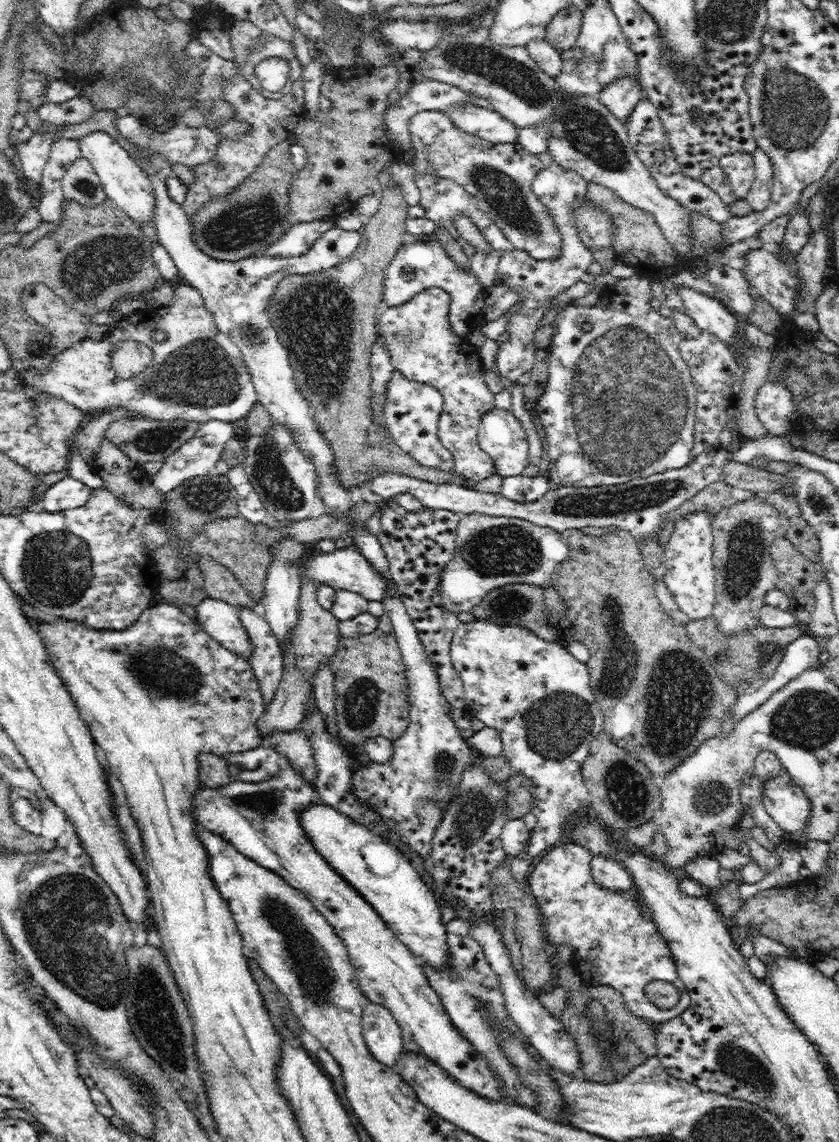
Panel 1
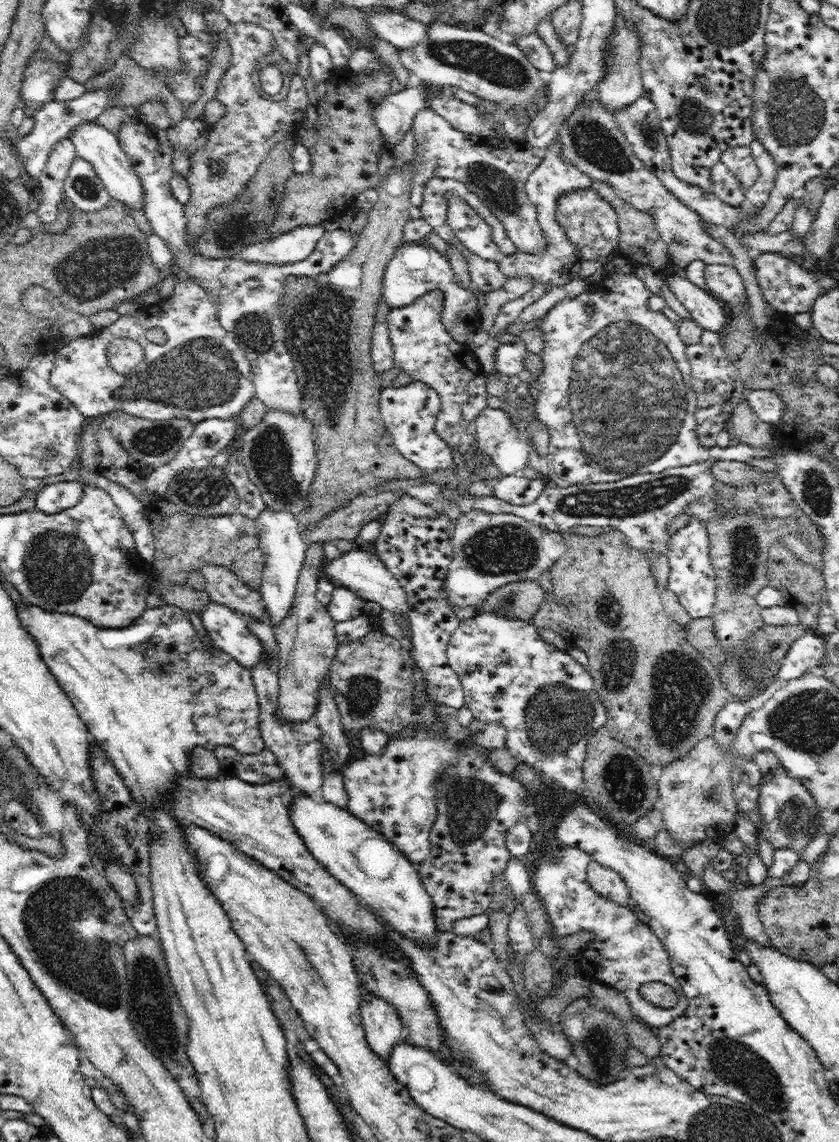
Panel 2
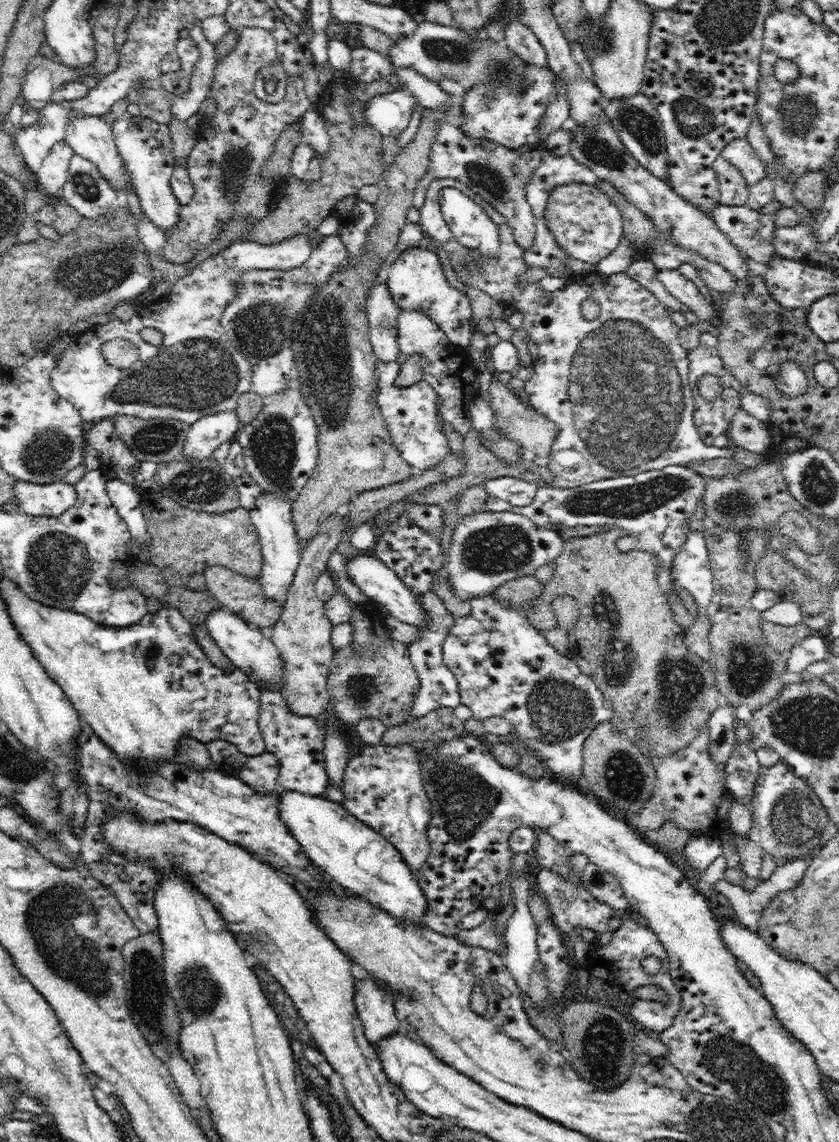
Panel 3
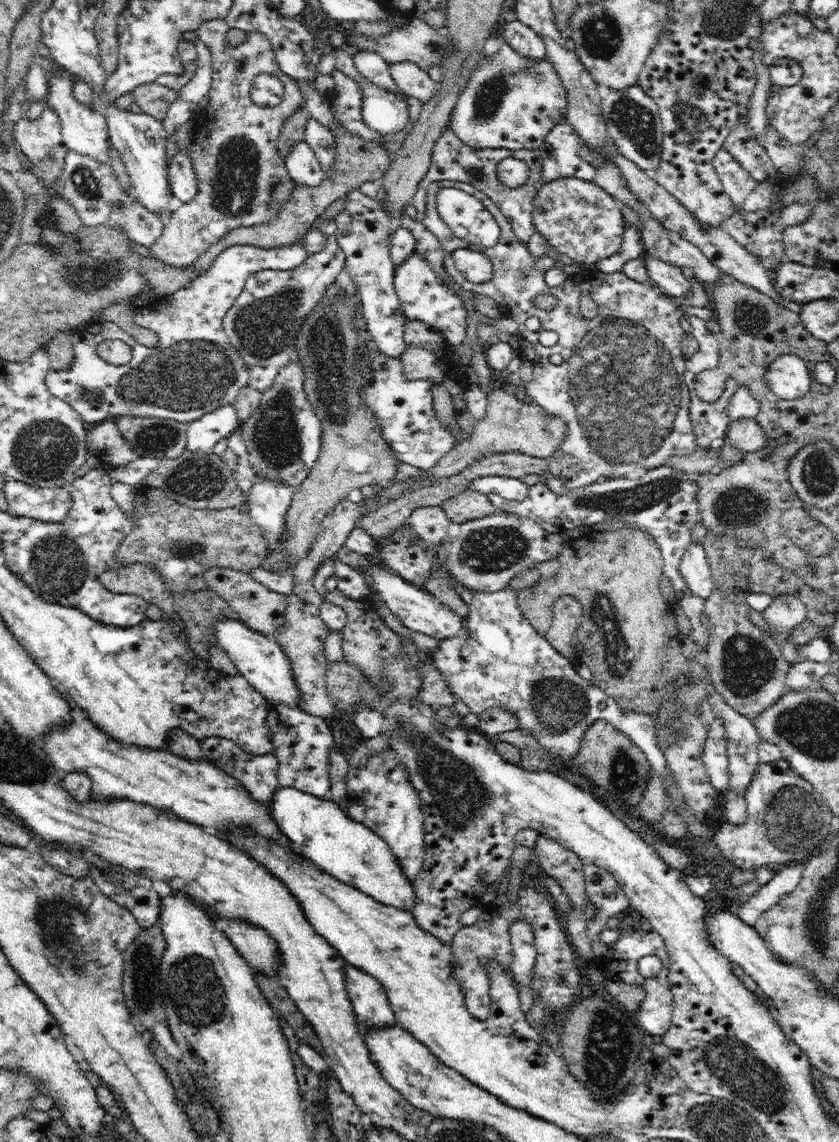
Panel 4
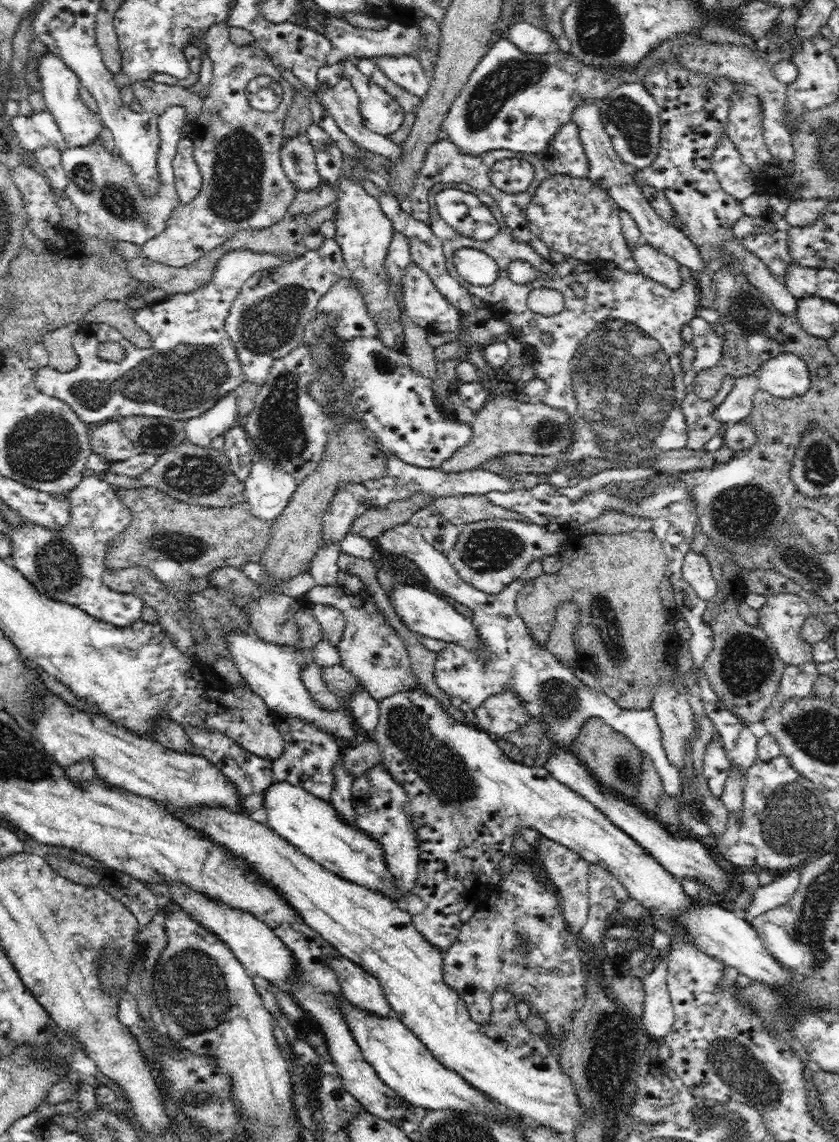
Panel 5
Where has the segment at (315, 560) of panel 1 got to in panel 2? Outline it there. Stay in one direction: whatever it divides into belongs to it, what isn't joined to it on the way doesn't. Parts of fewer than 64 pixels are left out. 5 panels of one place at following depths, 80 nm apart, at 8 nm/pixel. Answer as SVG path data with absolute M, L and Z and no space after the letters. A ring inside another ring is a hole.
M359 548L340 554L336 560L326 561L322 566L323 576L328 577L337 586L346 587L348 590L357 593L367 603L378 603L383 609L390 610L395 616L404 615L408 617L405 590L393 577L390 570L377 554L364 552Z

